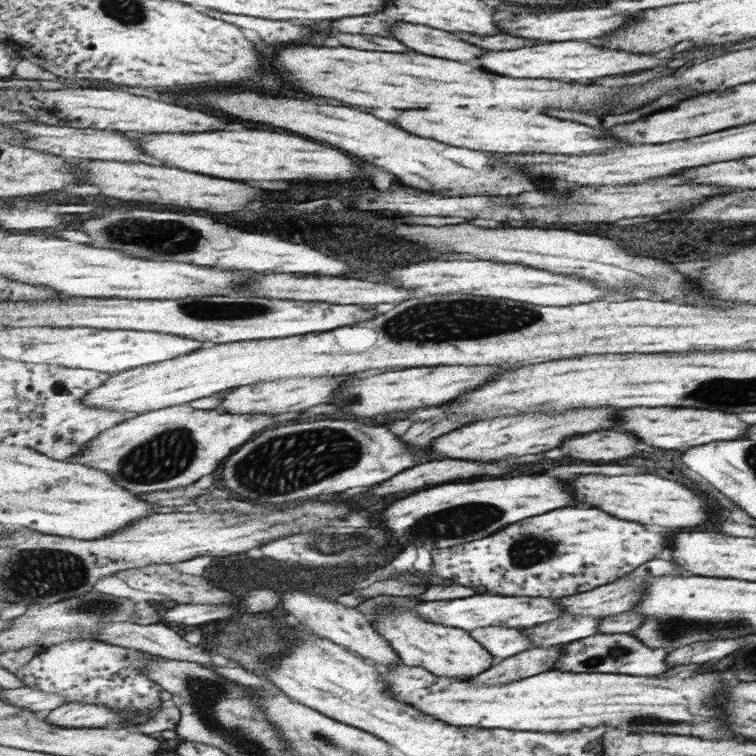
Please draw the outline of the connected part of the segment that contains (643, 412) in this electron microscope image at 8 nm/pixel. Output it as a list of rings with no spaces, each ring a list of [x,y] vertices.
[[[633,408],[623,410],[623,430],[637,434],[643,442],[659,448],[693,448],[717,440],[745,439],[749,428],[747,422],[739,420],[737,414],[727,414],[721,410],[697,410],[697,408]]]

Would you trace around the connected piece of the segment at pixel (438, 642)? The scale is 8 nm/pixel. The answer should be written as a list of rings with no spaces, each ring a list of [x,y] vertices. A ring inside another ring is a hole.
[[[383,607],[377,611],[379,615],[372,624],[374,629],[389,640],[401,662],[407,666],[423,666],[440,677],[471,678],[487,672],[498,661],[490,650],[477,642],[467,630],[431,622],[415,610]]]

